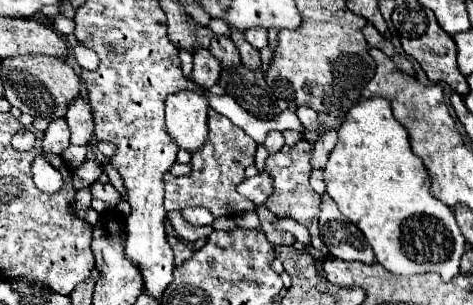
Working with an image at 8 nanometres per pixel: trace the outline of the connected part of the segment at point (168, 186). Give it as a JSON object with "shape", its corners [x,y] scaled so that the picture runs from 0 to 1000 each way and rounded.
{"shape":[[[452,361],[440,367],[440,426],[444,452],[436,459],[436,479],[419,505],[406,505],[406,577],[347,577],[347,682],[385,689],[393,675],[427,675],[440,682],[452,708],[503,708],[507,695],[537,689],[541,675],[524,649],[512,649],[499,630],[499,610],[516,590],[516,557],[537,538],[541,466]]]}

